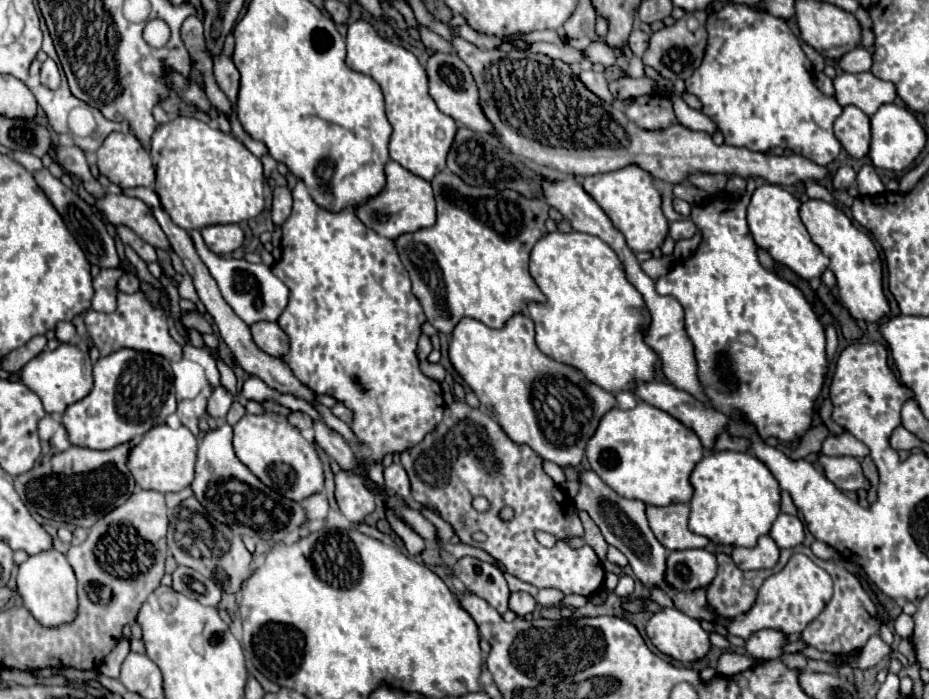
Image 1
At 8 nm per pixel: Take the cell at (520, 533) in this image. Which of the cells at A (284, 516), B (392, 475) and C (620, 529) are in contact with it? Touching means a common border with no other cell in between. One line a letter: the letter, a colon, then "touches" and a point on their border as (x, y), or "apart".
A: apart
B: touches (407, 476)
C: touches (575, 505)

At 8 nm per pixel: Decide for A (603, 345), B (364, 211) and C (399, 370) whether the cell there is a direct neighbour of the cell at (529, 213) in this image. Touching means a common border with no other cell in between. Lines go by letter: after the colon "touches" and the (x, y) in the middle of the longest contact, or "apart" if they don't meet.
A: touches (533, 278)
B: touches (428, 225)
C: touches (410, 280)

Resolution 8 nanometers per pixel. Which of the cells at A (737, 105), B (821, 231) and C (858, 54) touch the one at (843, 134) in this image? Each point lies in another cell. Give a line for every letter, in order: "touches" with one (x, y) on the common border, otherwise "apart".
A: touches (833, 130)
B: apart
C: apart

